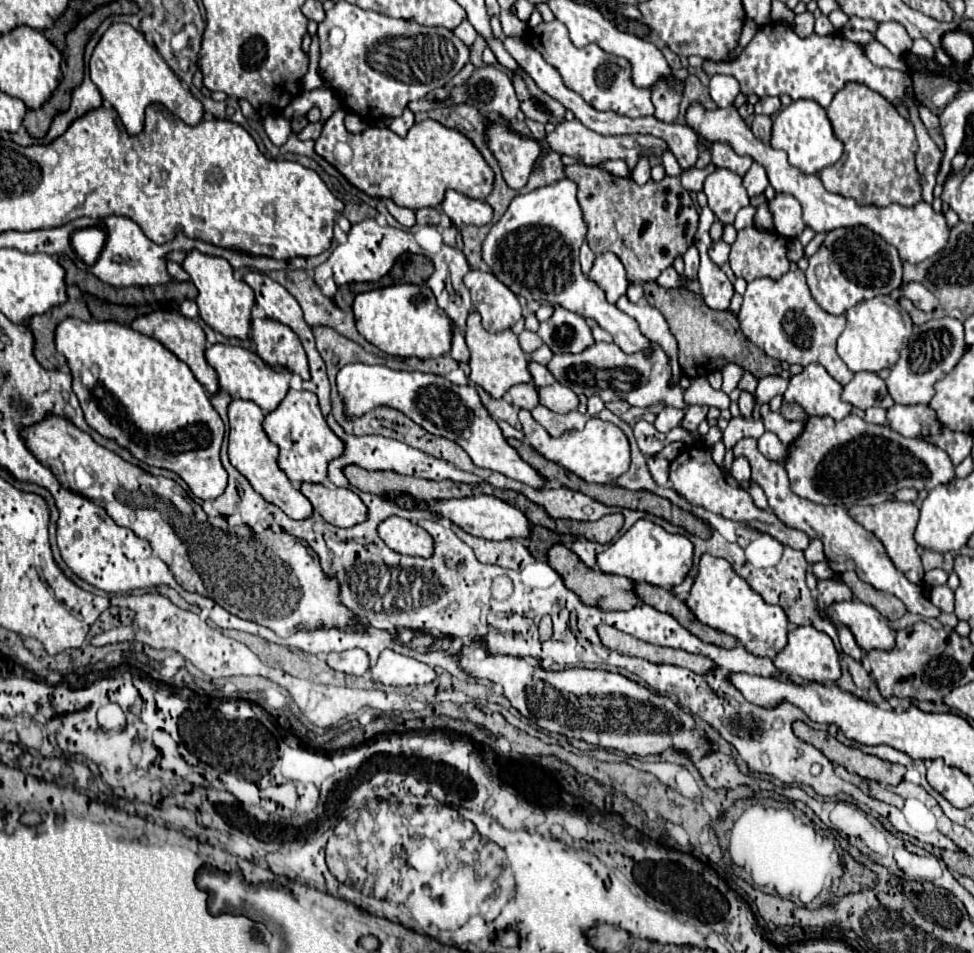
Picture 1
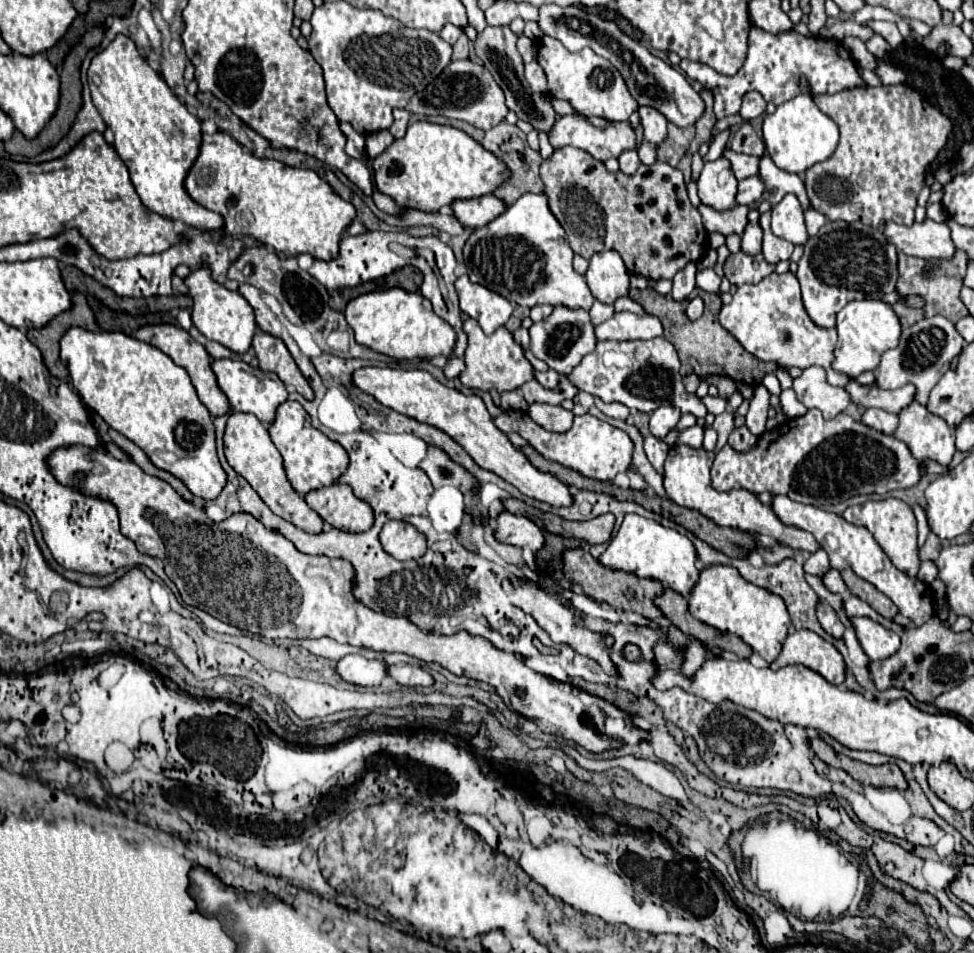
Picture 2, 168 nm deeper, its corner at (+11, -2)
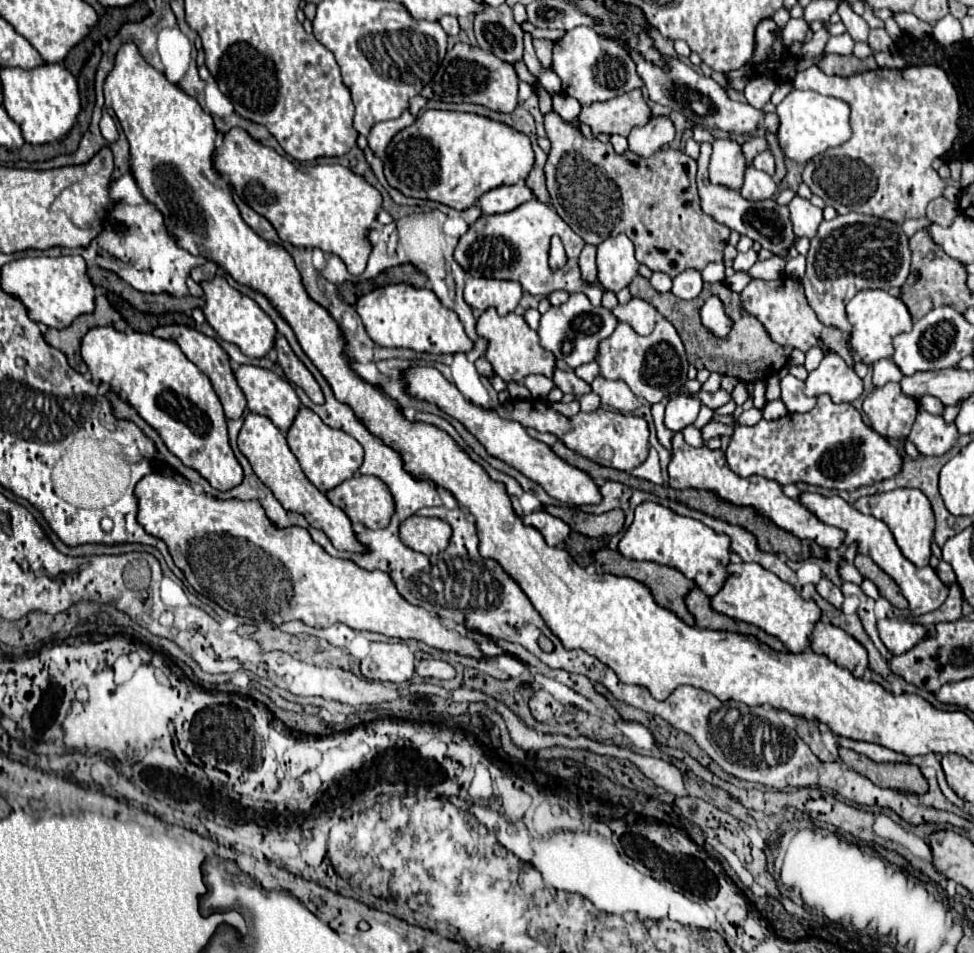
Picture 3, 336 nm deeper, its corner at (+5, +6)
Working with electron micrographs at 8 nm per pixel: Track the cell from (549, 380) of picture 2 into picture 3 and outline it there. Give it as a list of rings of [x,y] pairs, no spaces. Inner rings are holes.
[[[555,369],[555,377],[553,383],[563,391],[563,393],[573,393],[575,397],[583,397],[585,393],[591,391],[591,385],[585,383],[583,379],[579,379],[575,373],[565,373],[561,369]]]

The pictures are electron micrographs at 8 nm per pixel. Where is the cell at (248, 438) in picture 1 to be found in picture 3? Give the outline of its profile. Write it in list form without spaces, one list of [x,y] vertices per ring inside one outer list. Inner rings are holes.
[[[249,413],[245,417],[245,425],[239,433],[239,449],[249,459],[255,475],[273,491],[273,495],[279,499],[279,503],[287,511],[301,513],[311,527],[321,529],[331,539],[335,549],[353,551],[353,553],[365,551],[365,547],[361,547],[361,541],[357,539],[357,535],[353,531],[351,519],[345,515],[345,511],[341,507],[335,507],[327,499],[325,493],[321,493],[317,487],[313,487],[313,483],[309,483],[309,479],[305,479],[305,473],[301,471],[295,455],[291,453],[285,435],[265,415]]]

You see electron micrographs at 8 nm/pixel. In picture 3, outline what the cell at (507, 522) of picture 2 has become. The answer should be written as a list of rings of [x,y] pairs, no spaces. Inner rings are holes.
[[[535,511],[535,513],[531,513],[531,515],[523,517],[523,523],[539,529],[541,535],[545,537],[545,541],[547,541],[549,545],[559,545],[559,547],[563,547],[565,539],[567,539],[569,533],[571,533],[571,527],[569,527],[565,521],[549,515],[547,511]]]

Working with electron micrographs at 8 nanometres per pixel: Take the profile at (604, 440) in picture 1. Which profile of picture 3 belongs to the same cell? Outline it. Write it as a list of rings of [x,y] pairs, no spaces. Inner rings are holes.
[[[525,399],[525,401],[513,401],[511,409],[509,409],[509,419],[521,423],[523,427],[535,427],[535,421],[543,421],[545,427],[541,427],[541,431],[549,431],[549,433],[557,433],[557,437],[573,451],[577,451],[579,455],[605,465],[605,467],[615,467],[619,471],[631,471],[637,465],[641,465],[647,455],[649,455],[649,429],[647,429],[647,421],[635,415],[623,415],[619,411],[605,411],[605,409],[597,409],[593,413],[583,413],[579,411],[577,415],[573,415],[571,419],[557,413],[555,409],[549,409],[543,401],[539,399]],[[605,447],[611,447],[613,455],[611,459],[603,459],[601,451]]]

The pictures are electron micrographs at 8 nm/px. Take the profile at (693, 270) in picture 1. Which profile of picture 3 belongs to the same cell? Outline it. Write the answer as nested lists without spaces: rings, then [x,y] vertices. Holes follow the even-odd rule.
[[[689,269],[673,279],[671,293],[679,299],[695,299],[701,293],[701,287],[703,287],[701,273],[695,269]]]

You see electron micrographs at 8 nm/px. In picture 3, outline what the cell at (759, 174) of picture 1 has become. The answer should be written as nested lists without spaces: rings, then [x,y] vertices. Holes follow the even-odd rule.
[[[749,167],[745,171],[745,183],[739,191],[743,199],[765,201],[765,199],[771,199],[775,191],[777,191],[777,183],[765,171],[759,171],[755,167]]]

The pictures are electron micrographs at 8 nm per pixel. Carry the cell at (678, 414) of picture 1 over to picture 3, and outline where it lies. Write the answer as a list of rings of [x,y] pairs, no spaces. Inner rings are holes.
[[[677,395],[667,403],[665,409],[665,425],[671,431],[683,431],[687,425],[693,425],[693,421],[699,415],[701,401],[697,397],[689,395]]]

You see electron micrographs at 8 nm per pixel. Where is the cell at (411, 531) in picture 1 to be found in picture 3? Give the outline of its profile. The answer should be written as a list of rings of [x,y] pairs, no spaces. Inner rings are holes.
[[[409,517],[401,523],[401,539],[407,547],[425,553],[425,555],[437,555],[445,551],[451,539],[451,527],[443,519],[429,519],[429,517]]]

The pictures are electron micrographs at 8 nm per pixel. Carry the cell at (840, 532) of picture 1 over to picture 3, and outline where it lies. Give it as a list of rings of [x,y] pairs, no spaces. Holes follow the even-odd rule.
[[[801,493],[799,501],[811,511],[815,513],[823,523],[827,525],[835,525],[839,529],[843,529],[847,533],[845,537],[845,545],[849,545],[851,541],[857,541],[859,545],[859,553],[863,555],[869,555],[889,577],[895,579],[895,583],[899,585],[901,593],[905,595],[905,599],[909,601],[909,609],[915,617],[919,615],[925,615],[929,611],[935,611],[945,599],[947,599],[947,593],[949,593],[949,587],[945,583],[941,583],[941,579],[937,577],[935,569],[933,567],[915,567],[907,557],[903,557],[901,549],[897,547],[895,539],[893,539],[893,533],[889,531],[889,527],[875,519],[873,515],[863,515],[861,511],[857,511],[853,505],[849,505],[845,499],[841,499],[839,495],[831,495],[831,497],[823,497],[819,493]]]

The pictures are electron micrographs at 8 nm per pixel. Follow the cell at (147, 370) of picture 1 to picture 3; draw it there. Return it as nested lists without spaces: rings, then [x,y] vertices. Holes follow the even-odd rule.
[[[95,327],[83,337],[81,355],[93,379],[99,379],[101,383],[109,383],[113,391],[123,395],[123,399],[127,399],[137,409],[137,413],[161,435],[167,449],[173,455],[177,455],[187,467],[199,471],[219,491],[229,491],[241,483],[243,469],[229,445],[227,419],[221,401],[213,391],[211,381],[197,369],[195,363],[191,363],[183,355],[183,351],[173,341],[165,341],[149,333],[137,333],[137,331],[121,333],[113,327]]]

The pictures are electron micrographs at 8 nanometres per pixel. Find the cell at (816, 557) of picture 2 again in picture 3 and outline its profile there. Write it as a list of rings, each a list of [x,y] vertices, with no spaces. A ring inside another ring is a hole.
[[[841,563],[841,577],[843,577],[845,581],[855,583],[855,585],[861,585],[863,579],[865,579],[865,577],[857,571],[857,567],[851,565],[851,563]]]

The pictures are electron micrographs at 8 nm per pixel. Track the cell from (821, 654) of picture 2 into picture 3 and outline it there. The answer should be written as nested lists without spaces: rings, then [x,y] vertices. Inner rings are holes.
[[[817,623],[811,633],[811,649],[819,655],[827,655],[833,663],[849,669],[855,677],[861,677],[869,665],[867,649],[851,637],[847,631],[833,627],[831,623]]]

